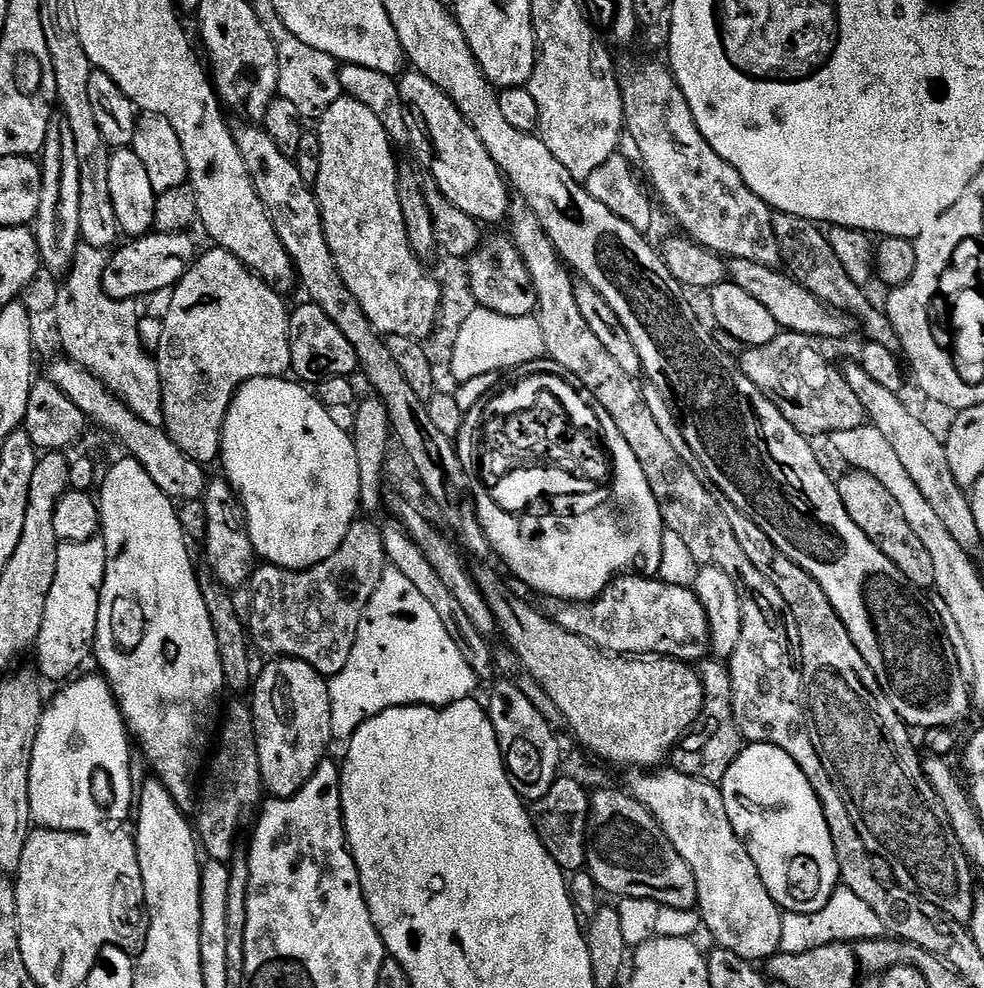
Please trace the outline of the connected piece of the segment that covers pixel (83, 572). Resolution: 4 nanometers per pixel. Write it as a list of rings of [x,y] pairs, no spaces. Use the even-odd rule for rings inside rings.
[[[93,538],[84,542],[61,543],[54,586],[50,586],[42,630],[34,645],[35,651],[40,651],[38,672],[45,681],[67,681],[73,674],[81,671],[79,668],[83,666],[84,659],[87,656],[89,659],[93,655],[100,591],[104,585],[105,574],[106,546],[103,539]]]

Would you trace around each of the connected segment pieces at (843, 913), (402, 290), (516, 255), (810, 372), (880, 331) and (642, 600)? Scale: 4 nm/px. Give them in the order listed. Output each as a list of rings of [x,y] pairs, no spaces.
[[[837,887],[835,894],[817,912],[784,912],[782,922],[781,949],[785,952],[802,952],[808,948],[826,946],[836,941],[872,940],[885,935],[882,918],[874,914],[858,894],[846,887]]]
[[[351,98],[335,100],[322,113],[320,120],[320,169],[316,172],[314,191],[320,204],[320,217],[324,223],[326,242],[334,254],[342,282],[362,306],[366,318],[385,337],[409,336],[420,340],[431,336],[440,316],[441,285],[435,275],[423,268],[421,257],[408,241],[408,224],[402,214],[398,163],[392,157],[392,144],[388,141],[389,129],[376,117],[374,110],[362,106]]]
[[[485,239],[479,249],[472,253],[467,265],[470,284],[479,307],[510,318],[531,316],[536,312],[536,291],[530,270],[526,270],[522,254],[511,239]]]
[[[780,330],[777,336],[765,345],[745,347],[740,356],[739,371],[743,372],[758,390],[782,413],[800,433],[809,438],[827,437],[841,428],[863,428],[866,424],[866,413],[862,402],[858,402],[858,394],[850,390],[843,371],[839,367],[828,364],[828,360],[815,348],[813,337],[803,336],[797,332]]]
[[[776,212],[772,218],[772,225],[774,234],[778,238],[783,267],[802,287],[810,290],[810,294],[817,296],[828,308],[838,313],[845,313],[855,318],[860,324],[864,323],[864,332],[868,335],[866,337],[869,341],[880,343],[895,353],[901,351],[900,339],[887,315],[881,309],[879,312],[868,301],[866,294],[868,292],[856,285],[850,275],[846,274],[846,269],[838,260],[837,254],[834,254],[827,235],[813,221],[803,220],[794,214]]]
[[[634,573],[613,577],[603,594],[593,601],[549,599],[545,603],[547,606],[544,606],[545,613],[568,633],[578,634],[596,647],[615,655],[667,656],[691,664],[706,654],[709,655],[711,636],[708,635],[708,615],[701,600],[697,598],[695,589],[674,586],[659,578],[650,580]]]

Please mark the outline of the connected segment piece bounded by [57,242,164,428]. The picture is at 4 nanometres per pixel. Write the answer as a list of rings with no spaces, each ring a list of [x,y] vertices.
[[[80,242],[57,294],[58,330],[62,352],[69,360],[89,368],[104,387],[115,392],[142,422],[155,428],[164,422],[162,386],[155,359],[139,340],[139,320],[130,300],[115,300],[102,286],[109,253]]]

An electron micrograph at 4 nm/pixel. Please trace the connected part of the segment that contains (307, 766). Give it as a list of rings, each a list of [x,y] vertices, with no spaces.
[[[281,656],[269,661],[261,672],[259,669],[254,687],[251,689],[253,692],[250,707],[256,727],[260,769],[265,789],[269,793],[272,793],[275,788],[292,788],[297,792],[316,773],[320,761],[325,759],[327,752],[324,751],[327,750],[328,744],[333,743],[328,680],[321,676],[318,669],[312,668],[307,661],[299,660],[295,656]]]

